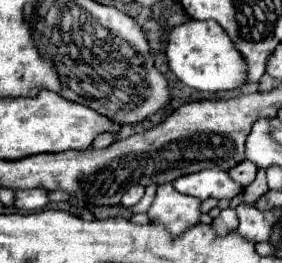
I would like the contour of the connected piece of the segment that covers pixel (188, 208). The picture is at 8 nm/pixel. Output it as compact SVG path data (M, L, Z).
M172 185L158 187L156 199L152 207L148 209L150 221L162 221L168 225L168 231L172 235L182 233L182 229L188 229L188 225L196 225L200 221L200 203L196 197L176 193Z

